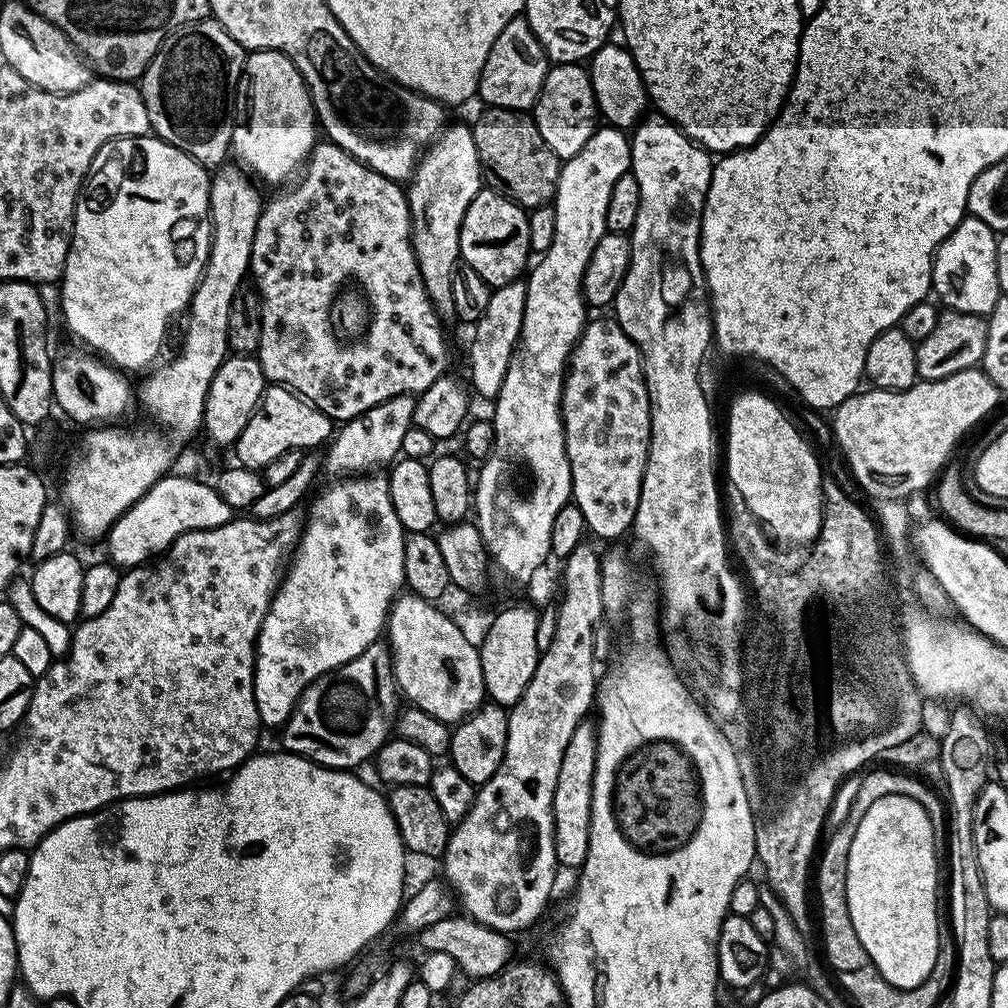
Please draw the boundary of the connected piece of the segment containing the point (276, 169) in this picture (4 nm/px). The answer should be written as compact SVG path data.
M274 50L249 51L244 57L243 79L246 88L248 84L252 105L248 108L248 117L234 126L231 155L237 156L241 160L237 161L261 185L283 185L283 180L307 161L308 153L318 143L318 116L308 95L308 85L294 62Z

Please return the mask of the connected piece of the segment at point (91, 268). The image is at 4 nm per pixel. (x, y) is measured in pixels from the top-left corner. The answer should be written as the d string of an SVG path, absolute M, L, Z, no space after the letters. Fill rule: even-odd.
M155 134L147 136L127 136L106 142L98 154L94 154L94 162L88 171L88 177L80 187L80 197L76 200L76 221L72 227L72 245L64 263L64 274L58 281L60 288L60 312L64 315L64 324L68 332L76 340L81 340L85 349L91 350L95 355L105 359L114 368L125 373L143 373L157 363L156 355L164 344L164 335L168 332L168 323L176 315L183 313L192 302L192 295L198 282L204 276L204 267L210 254L212 245L212 217L208 214L210 194L209 169L201 166L194 158L190 158L182 150L170 146L165 140Z

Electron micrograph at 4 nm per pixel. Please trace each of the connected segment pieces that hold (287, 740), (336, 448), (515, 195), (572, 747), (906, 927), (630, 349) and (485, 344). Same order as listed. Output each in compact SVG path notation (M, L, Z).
M374 643L362 654L358 654L358 658L346 662L334 672L324 673L300 695L296 708L279 733L280 740L284 743L281 745L289 752L327 768L359 769L359 764L364 764L367 760L369 763L380 751L380 747L390 739L401 704L396 679L392 677L392 653L387 643Z
M411 395L395 396L386 402L382 402L378 406L370 406L370 410L366 410L362 414L358 414L352 420L343 421L339 425L338 431L333 435L330 443L327 445L328 457L322 460L322 468L329 472L332 478L347 478L357 474L368 474L373 470L380 470L385 466L391 465L393 461L401 455L400 447L402 446L402 438L406 438L406 430L413 428L412 423L412 406L414 400Z
M485 107L483 109L484 113L477 118L476 121L471 121L470 127L472 133L474 134L474 146L478 146L478 162L480 163L480 174L483 183L487 185L489 189L493 192L500 192L503 196L508 196L515 202L515 204L520 205L521 208L525 210L531 210L534 208L545 207L555 197L556 187L560 181L560 166L561 159L559 156L554 154L554 150L550 150L550 146L546 146L546 138L542 138L542 134L538 130L535 119L527 111L517 110L515 108L489 108Z
M582 722L574 730L570 742L566 746L566 754L562 754L562 767L558 769L558 786L554 786L554 802L552 803L552 837L554 838L554 854L556 863L561 868L579 868L586 862L586 850L590 844L590 798L594 782L594 762L596 761L596 724Z
M890 794L886 798L878 798L878 802L874 802L874 806L870 806L870 810L866 810L862 822L858 822L858 830L854 830L854 838L850 842L850 850L848 851L848 863L844 866L844 889L846 890L846 904L850 906L850 922L854 922L854 931L858 934L858 942L862 942L862 950L868 955L871 967L881 976L890 986L895 988L917 988L922 986L922 982L926 982L926 978L930 978L930 974L936 971L940 956L940 916L936 913L936 863L938 857L936 847L934 846L934 830L930 826L930 818L926 814L926 810L922 810L922 806L918 806L918 802L914 802L914 798L906 798L902 794Z
M615 319L592 320L572 347L564 389L560 399L560 417L564 419L564 441L572 475L572 500L582 510L585 529L600 540L616 540L632 532L636 520L642 478L648 465L648 443L652 441L652 408L648 405L648 387L644 381L644 363L634 342Z
M523 279L512 280L501 288L493 288L492 297L486 306L486 314L482 314L482 318L474 326L473 332L476 333L473 334L472 345L468 348L468 372L472 375L470 388L475 395L477 392L478 395L485 396L488 402L495 401L496 397L500 395L502 382L506 382L506 370L510 366L510 358L516 353L520 343L520 327L522 326L522 318L526 314L527 289L527 283Z

